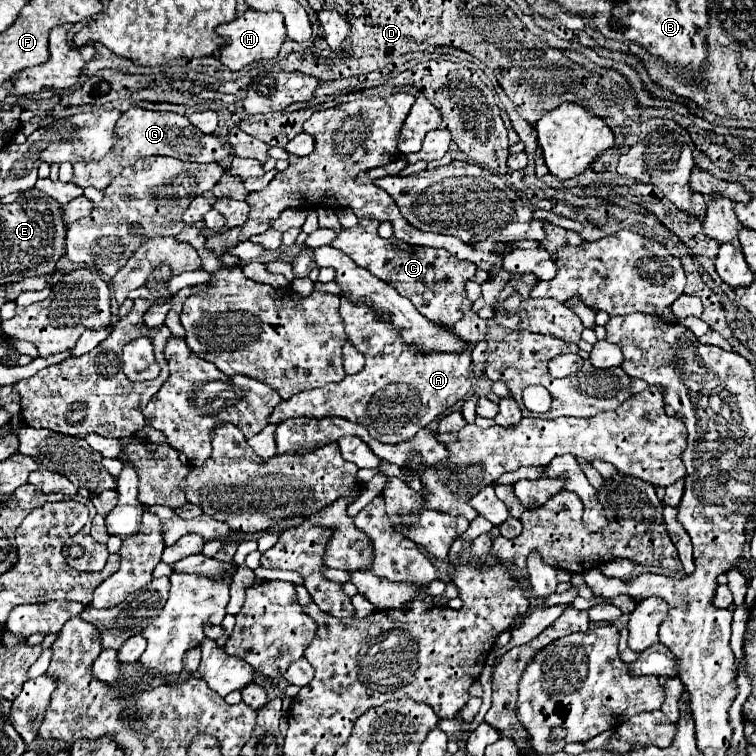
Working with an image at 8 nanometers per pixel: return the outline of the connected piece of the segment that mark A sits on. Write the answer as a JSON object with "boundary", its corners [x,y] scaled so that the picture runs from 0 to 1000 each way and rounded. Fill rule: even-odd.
{"boundary":[[[456,390],[451,393],[448,417],[454,422],[459,446],[472,464],[480,467],[483,485],[470,496],[459,496],[451,507],[435,507],[430,512],[396,520],[382,530],[372,530],[356,549],[358,562],[369,562],[385,552],[451,552],[480,562],[488,575],[504,586],[530,586],[546,581],[554,567],[583,552],[594,538],[620,520],[623,454],[618,454],[610,467],[560,467],[557,462],[533,454],[528,438],[522,438],[517,427],[501,422],[488,401],[467,401]],[[491,544],[522,546],[493,549]]]}

